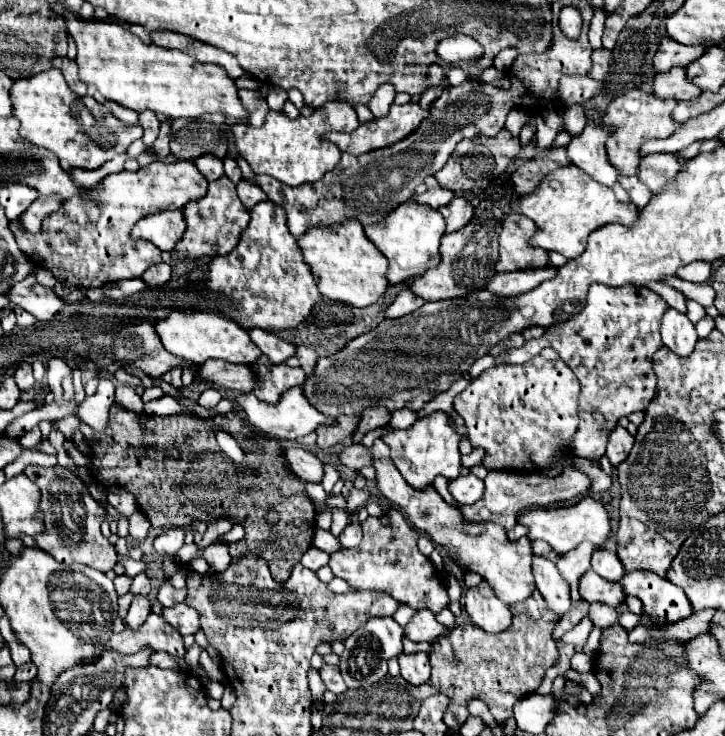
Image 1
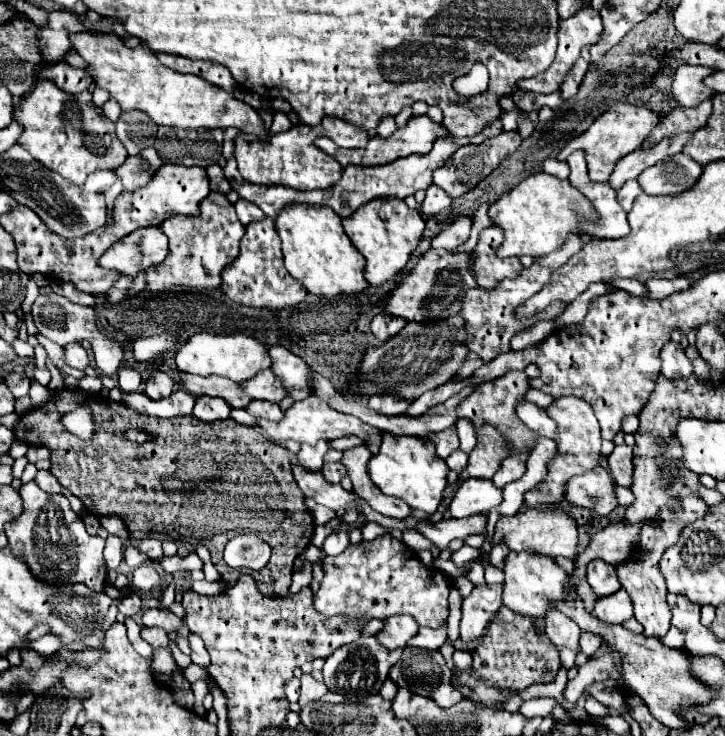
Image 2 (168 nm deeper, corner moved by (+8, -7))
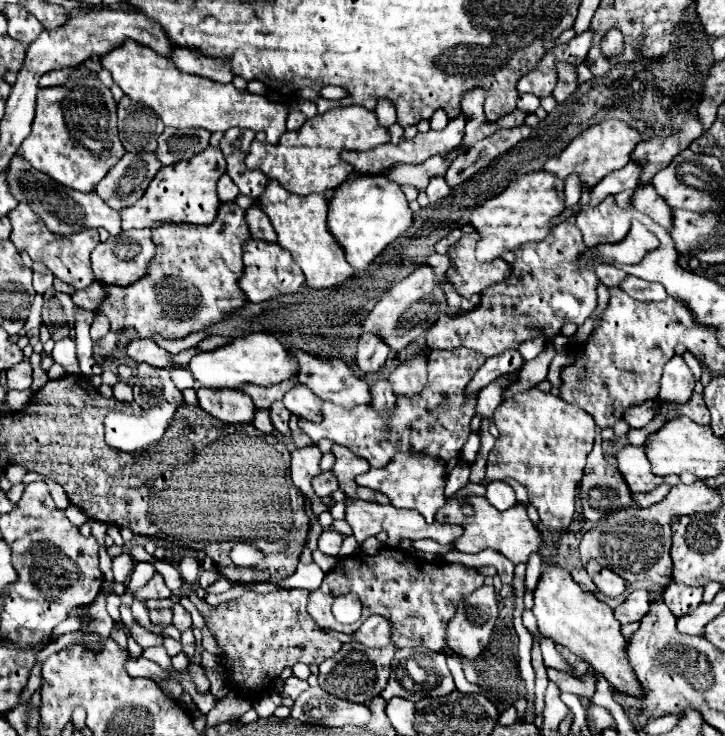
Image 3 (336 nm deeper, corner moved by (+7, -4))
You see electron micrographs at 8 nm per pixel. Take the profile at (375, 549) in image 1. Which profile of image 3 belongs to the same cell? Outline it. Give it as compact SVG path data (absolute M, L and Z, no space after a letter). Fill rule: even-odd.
M384 548L378 554L390 554L388 558L368 558L368 560L354 560L346 558L338 564L338 568L330 570L324 576L324 582L318 590L310 592L308 598L308 612L316 620L318 626L330 628L344 634L354 634L356 628L372 614L380 614L388 620L392 620L392 642L398 648L416 648L426 646L430 650L442 652L446 648L446 626L456 614L456 606L460 600L464 600L474 588L478 588L478 580L468 580L468 572L476 572L474 568L462 566L462 564L436 564L436 562L420 562L412 560L412 556L406 556L402 562L398 562L394 556L394 550ZM354 592L358 594L362 602L362 618L356 624L340 624L332 616L332 600L336 596Z

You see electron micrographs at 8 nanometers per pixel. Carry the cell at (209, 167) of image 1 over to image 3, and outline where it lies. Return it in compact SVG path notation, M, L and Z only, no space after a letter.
M222 174L218 180L218 198L220 200L234 200L240 194L238 186L230 180L228 174Z

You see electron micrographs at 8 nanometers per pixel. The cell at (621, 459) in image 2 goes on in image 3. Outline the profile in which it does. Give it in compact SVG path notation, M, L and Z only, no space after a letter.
M628 444L618 450L616 460L618 460L620 474L632 492L650 492L658 488L660 484L670 484L670 486L680 484L678 476L654 476L652 474L648 458L644 454L644 446Z

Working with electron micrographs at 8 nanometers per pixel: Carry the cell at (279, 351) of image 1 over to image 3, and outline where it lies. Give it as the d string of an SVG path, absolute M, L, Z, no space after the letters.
M292 350L292 356L298 360L298 380L304 386L308 386L318 398L328 400L338 406L344 406L344 408L356 408L360 404L370 402L368 384L362 378L358 378L342 360L322 360L322 358L310 356L300 350Z

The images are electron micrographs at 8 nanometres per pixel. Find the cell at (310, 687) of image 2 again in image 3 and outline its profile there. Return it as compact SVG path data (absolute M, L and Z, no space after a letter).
M290 676L288 680L286 680L286 684L284 684L284 688L282 688L282 696L284 698L298 698L304 690L308 690L310 686L308 686L308 682L306 680L300 680L300 678L296 678L296 676Z

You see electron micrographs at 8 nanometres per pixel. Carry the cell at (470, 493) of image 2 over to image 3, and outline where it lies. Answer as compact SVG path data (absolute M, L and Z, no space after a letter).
M506 482L486 484L486 496L484 498L498 510L508 510L516 504L516 494L514 494L512 486Z

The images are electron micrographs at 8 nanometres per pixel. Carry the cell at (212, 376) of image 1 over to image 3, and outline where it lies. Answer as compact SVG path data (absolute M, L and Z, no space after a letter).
M302 384L290 388L290 390L284 394L282 402L284 402L284 406L286 406L292 414L296 414L296 416L304 416L306 420L312 420L312 422L320 420L320 404L322 404L322 400L316 398L314 392L308 390L308 388L302 386Z

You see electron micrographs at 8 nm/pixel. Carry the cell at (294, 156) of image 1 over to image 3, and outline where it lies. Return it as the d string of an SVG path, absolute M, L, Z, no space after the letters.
M344 106L306 120L296 132L284 132L274 146L254 140L246 156L246 168L264 172L292 194L324 194L340 186L354 170L352 164L340 160L342 150L370 150L386 142L390 142L390 136L386 128L378 124L374 112L360 106Z

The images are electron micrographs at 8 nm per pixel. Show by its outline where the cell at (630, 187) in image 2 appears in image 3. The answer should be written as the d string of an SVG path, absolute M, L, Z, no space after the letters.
M644 184L638 186L630 198L630 204L634 210L640 210L644 214L648 214L654 222L658 222L660 226L664 226L666 230L670 230L672 226L672 214L668 204L664 204L664 198L656 194L656 190L652 188L652 184Z

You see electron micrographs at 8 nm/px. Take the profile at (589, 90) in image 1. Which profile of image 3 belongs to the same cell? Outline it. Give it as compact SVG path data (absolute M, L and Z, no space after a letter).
M520 94L518 108L524 112L536 112L536 108L540 108L540 98L536 98L532 94Z

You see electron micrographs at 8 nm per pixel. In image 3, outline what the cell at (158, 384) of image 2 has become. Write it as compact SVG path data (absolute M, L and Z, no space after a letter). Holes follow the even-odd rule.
M140 364L138 370L136 370L136 378L134 378L134 402L138 402L144 408L142 416L112 411L104 419L104 428L108 430L108 444L112 444L112 448L134 452L134 450L144 450L144 448L156 444L164 435L164 430L168 428L178 404L182 402L182 394L174 386L168 370L152 368L148 364ZM110 436L112 436L114 442L110 442Z

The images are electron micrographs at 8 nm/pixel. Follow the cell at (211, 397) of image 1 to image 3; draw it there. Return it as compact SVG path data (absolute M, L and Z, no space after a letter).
M200 388L196 390L196 396L198 396L198 406L224 424L250 422L256 410L252 406L252 400L248 400L248 396L228 388L220 388L220 390Z

